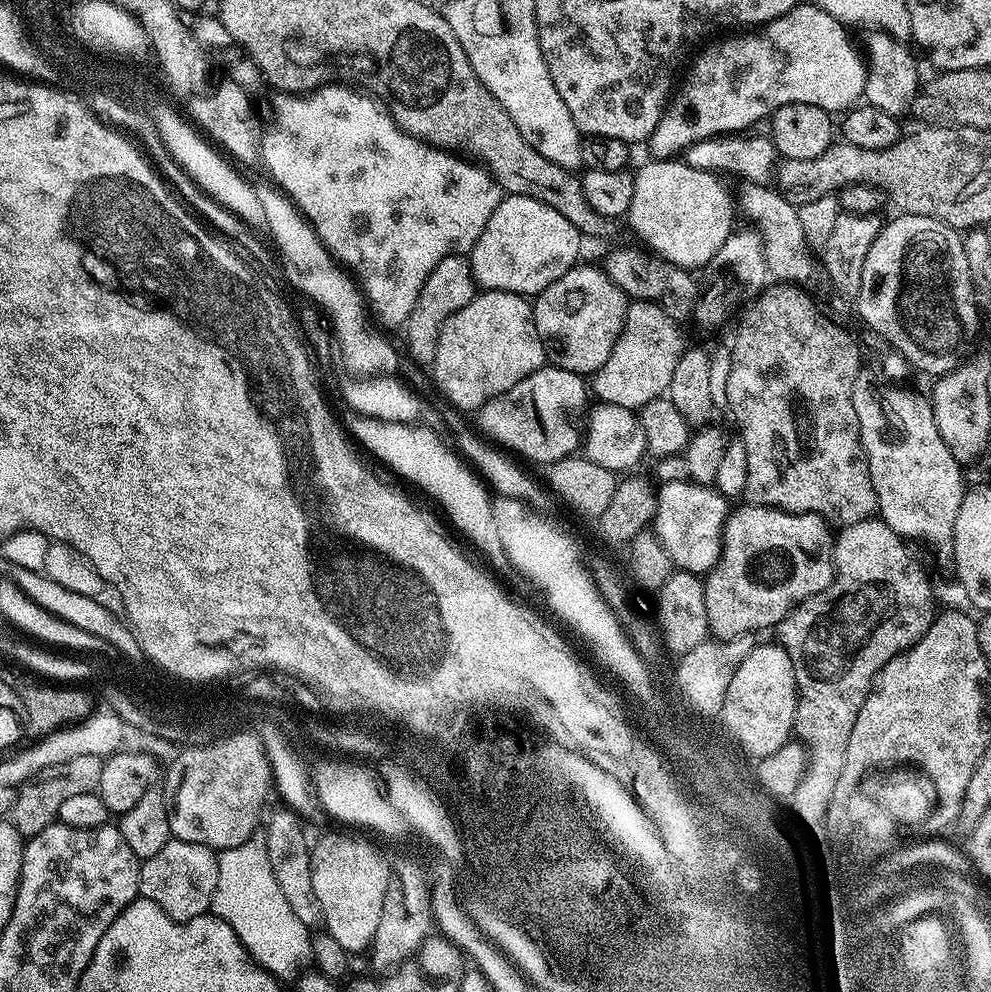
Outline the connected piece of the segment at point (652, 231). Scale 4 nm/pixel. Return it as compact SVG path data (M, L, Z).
M673 158L670 160L654 160L649 159L647 161L648 164L644 164L640 169L635 169L634 175L636 178L636 182L634 184L634 198L630 202L630 206L628 207L628 211L626 213L626 220L629 220L632 223L632 228L637 232L638 235L641 236L642 239L645 240L646 243L649 244L650 247L653 248L657 253L655 254L659 259L668 261L669 264L676 264L679 268L686 268L689 270L697 270L696 268L700 268L703 264L711 265L713 261L716 259L716 255L718 254L718 250L722 250L722 246L726 242L726 238L728 236L733 235L734 228L732 228L732 208L734 212L734 196L727 192L724 189L724 184L719 175L703 172L702 170L698 170L697 168L691 168L689 164L681 162L679 159Z

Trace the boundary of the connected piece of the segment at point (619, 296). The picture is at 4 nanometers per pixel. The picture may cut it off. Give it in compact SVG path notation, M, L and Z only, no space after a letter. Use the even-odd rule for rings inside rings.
M577 266L571 268L558 282L550 282L546 290L537 292L532 304L534 314L534 326L538 326L538 338L544 343L544 355L555 367L562 370L570 370L574 374L588 378L597 372L610 358L610 352L614 350L614 344L624 329L624 319L628 314L630 298L625 294L603 270L603 267L583 268Z

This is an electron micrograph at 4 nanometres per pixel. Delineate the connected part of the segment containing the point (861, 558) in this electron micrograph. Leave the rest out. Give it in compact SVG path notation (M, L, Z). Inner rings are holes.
M869 518L858 522L857 524L845 524L839 529L838 535L834 540L832 549L832 562L834 565L834 575L830 586L826 586L826 590L822 590L818 594L814 594L810 598L806 598L800 604L797 604L778 625L778 643L780 647L786 650L786 654L790 654L790 662L794 666L794 678L796 679L796 726L795 735L802 741L808 753L808 768L804 771L802 782L798 786L794 797L796 803L796 812L808 824L816 824L821 819L827 817L828 805L831 804L831 794L838 783L838 778L842 775L842 766L846 757L847 743L850 740L850 734L854 730L854 722L858 722L858 710L862 710L862 706L866 702L869 692L876 675L890 663L894 657L900 655L905 648L912 647L916 641L920 640L925 634L934 619L934 613L937 611L936 604L932 601L932 584L928 581L928 576L924 573L924 568L908 553L909 545L898 535L895 530L884 523L879 518Z

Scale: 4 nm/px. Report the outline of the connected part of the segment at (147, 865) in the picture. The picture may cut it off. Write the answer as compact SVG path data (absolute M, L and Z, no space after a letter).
M175 838L168 840L154 858L146 858L140 866L140 896L154 902L171 920L180 924L205 915L211 909L214 890L218 886L219 855L205 844Z

